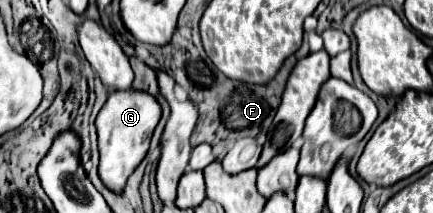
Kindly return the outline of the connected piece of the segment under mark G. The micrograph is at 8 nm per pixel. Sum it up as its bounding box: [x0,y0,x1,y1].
[97,91,161,193]

